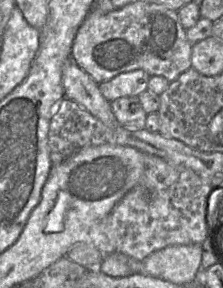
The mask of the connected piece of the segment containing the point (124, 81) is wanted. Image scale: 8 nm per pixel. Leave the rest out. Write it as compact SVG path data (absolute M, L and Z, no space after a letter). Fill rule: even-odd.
M141 69L125 72L99 84L101 94L109 102L120 97L139 96L147 89L150 75Z

